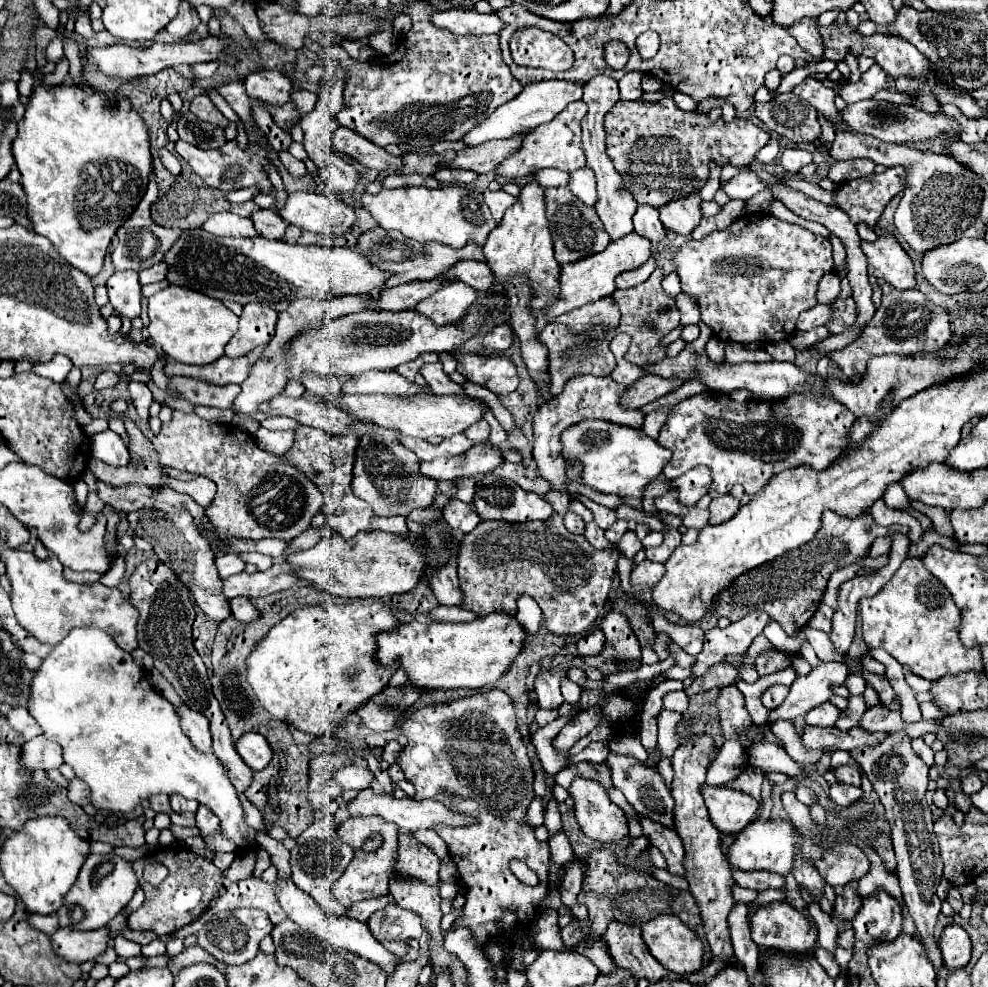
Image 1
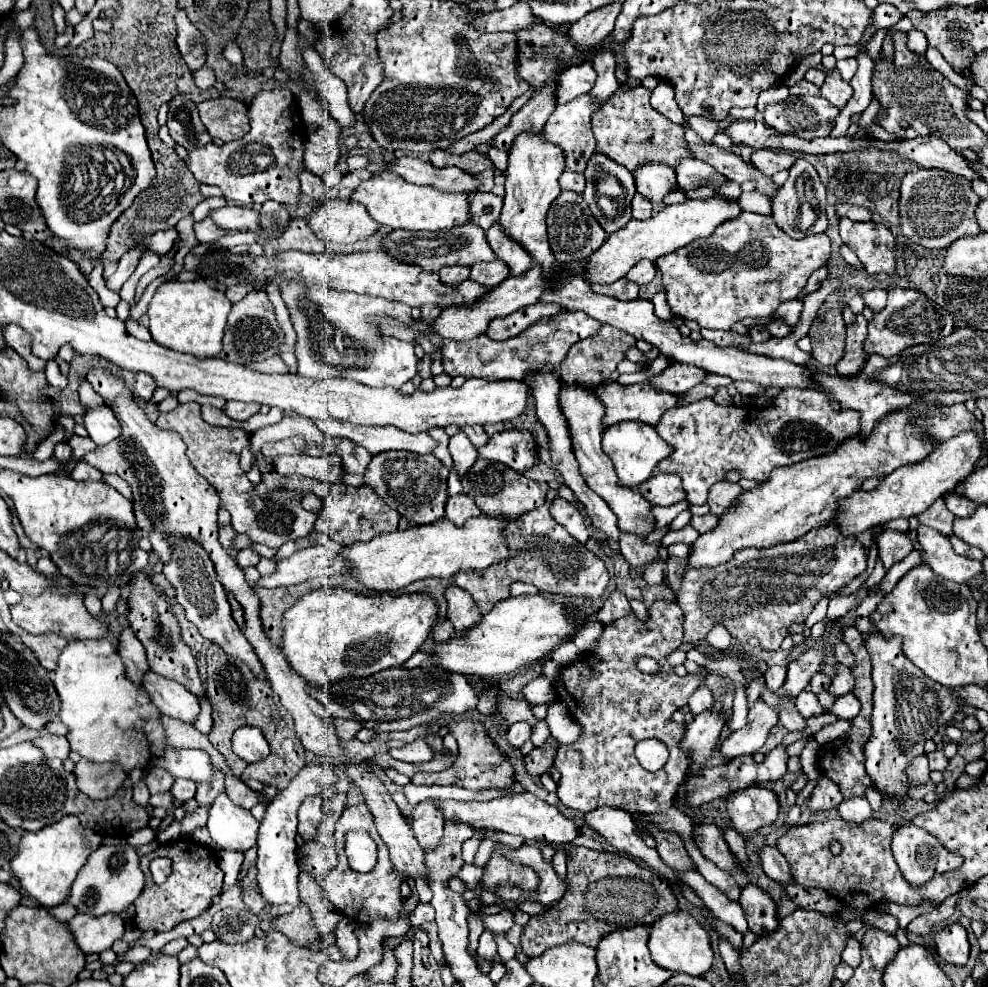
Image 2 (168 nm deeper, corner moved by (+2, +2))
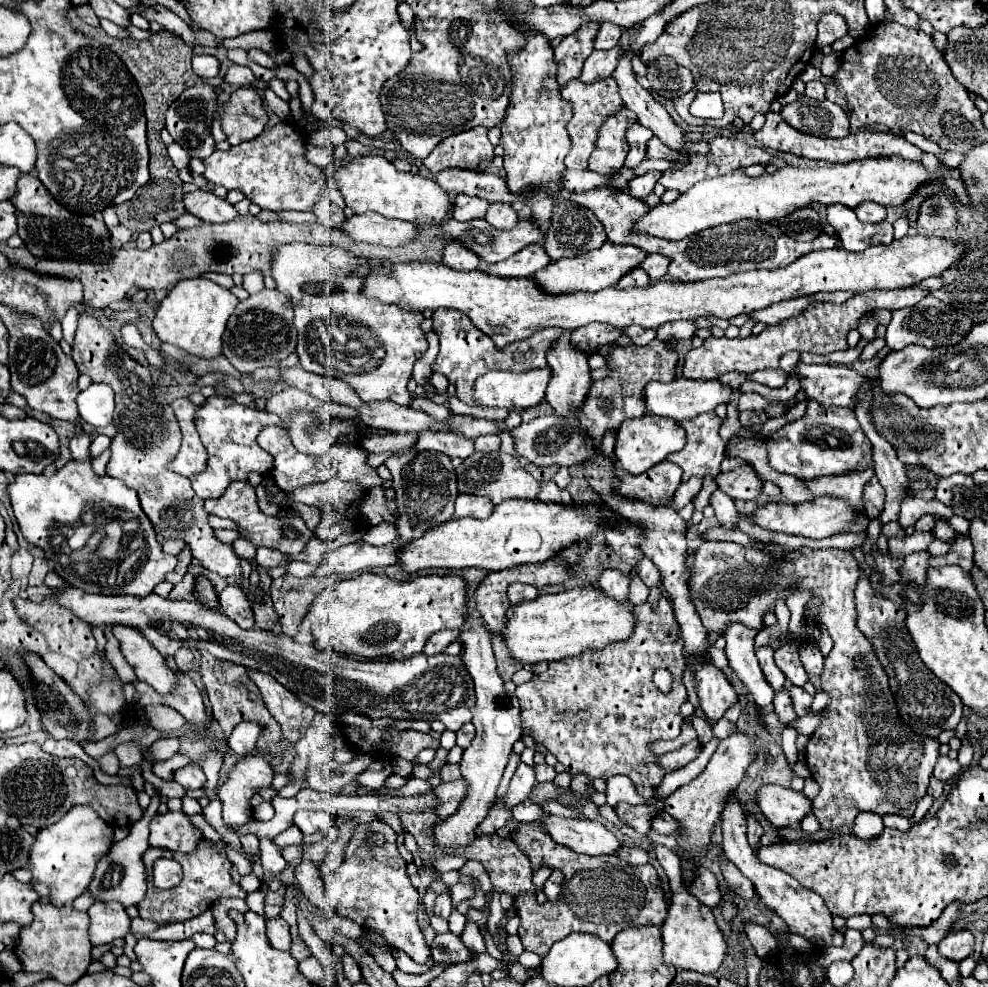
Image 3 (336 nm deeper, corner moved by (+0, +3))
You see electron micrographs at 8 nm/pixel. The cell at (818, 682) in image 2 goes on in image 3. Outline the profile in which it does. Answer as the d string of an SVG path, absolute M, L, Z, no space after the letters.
M784 644L782 648L778 648L774 652L774 662L776 666L784 672L786 680L794 686L802 686L806 682L804 676L804 668L800 664L800 656L798 656L798 648L792 644Z

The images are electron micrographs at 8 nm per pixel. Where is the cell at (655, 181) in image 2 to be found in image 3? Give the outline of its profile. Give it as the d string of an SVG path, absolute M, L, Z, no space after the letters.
M634 122L634 126L630 126L630 130L626 130L626 142L630 146L630 152L626 156L626 166L634 168L636 164L644 162L646 142L652 136L654 136L654 132L650 128L644 128L640 122Z

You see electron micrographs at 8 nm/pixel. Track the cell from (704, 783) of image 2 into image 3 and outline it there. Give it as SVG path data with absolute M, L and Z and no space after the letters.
M658 800L656 806L630 806L626 802L618 802L616 808L614 808L618 818L626 826L634 828L636 832L640 832L644 836L650 834L650 822L652 822L654 814L660 812L660 810L664 810L664 800Z

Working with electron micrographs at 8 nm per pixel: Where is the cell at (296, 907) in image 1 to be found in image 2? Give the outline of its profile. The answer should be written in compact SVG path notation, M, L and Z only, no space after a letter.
M320 763L320 765L306 765L304 771L300 771L300 775L296 775L296 779L284 789L280 791L272 803L266 809L266 815L260 823L260 831L258 831L258 883L260 883L260 891L262 897L272 903L272 905L292 905L298 907L300 905L300 891L298 891L298 867L296 867L296 811L300 807L300 803L304 801L304 797L314 795L316 793L316 781L320 787L326 785L336 785L338 783L338 775L334 773L334 767L328 763Z

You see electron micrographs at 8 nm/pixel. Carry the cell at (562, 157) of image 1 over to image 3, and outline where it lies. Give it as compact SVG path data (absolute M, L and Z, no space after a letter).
M580 78L570 80L566 86L562 86L562 96L572 102L574 106L574 116L568 122L566 130L570 134L572 140L572 148L570 154L566 156L564 164L566 168L576 168L576 170L586 170L588 168L588 158L596 146L596 138L598 138L598 126L602 126L602 122L610 116L610 114L618 114L618 110L622 110L624 102L618 94L618 84L614 82L614 78L604 78L592 84L584 84Z

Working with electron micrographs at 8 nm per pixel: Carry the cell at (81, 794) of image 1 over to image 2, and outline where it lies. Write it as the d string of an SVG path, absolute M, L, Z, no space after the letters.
M80 759L74 769L76 785L90 799L110 799L120 789L126 775L116 765L92 765L86 759Z

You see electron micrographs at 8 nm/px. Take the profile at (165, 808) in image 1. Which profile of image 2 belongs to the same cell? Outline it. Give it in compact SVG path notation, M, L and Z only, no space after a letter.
M152 769L152 771L144 773L144 783L146 783L150 795L156 795L156 793L168 793L174 779L162 769Z

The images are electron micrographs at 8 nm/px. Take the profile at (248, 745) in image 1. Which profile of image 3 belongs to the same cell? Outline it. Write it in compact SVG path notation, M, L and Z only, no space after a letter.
M240 722L230 738L228 738L228 746L238 754L238 756L248 756L254 752L256 748L256 740L260 736L260 726L252 724L252 722Z

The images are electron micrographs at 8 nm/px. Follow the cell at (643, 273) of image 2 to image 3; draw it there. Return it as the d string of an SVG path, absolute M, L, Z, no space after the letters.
M650 254L640 264L640 268L644 268L648 272L648 276L652 278L652 282L656 282L656 280L660 280L660 278L664 278L668 274L668 264L670 264L670 260L666 256L662 256L662 254Z

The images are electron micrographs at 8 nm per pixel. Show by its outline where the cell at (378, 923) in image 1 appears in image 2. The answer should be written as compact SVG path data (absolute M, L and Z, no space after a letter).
M418 903L416 909L410 913L410 923L412 923L414 927L420 927L420 925L424 925L424 923L428 923L428 921L434 921L434 911L432 911L432 907Z

